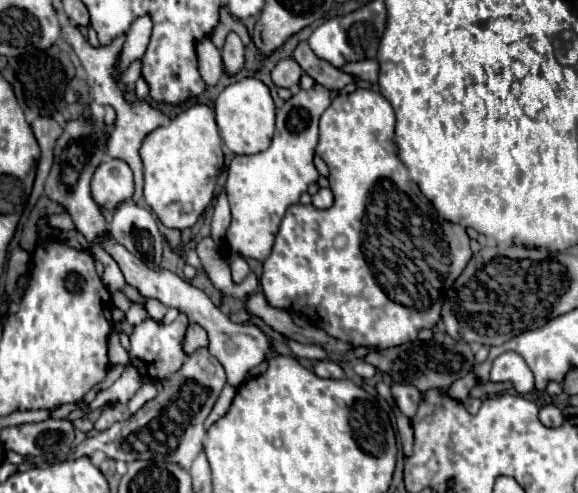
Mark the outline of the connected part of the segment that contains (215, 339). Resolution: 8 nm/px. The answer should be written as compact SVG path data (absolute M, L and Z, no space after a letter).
M104 231L100 247L118 263L118 267L124 273L124 279L126 279L128 285L136 287L142 295L146 295L150 299L162 301L166 307L176 307L178 311L184 311L192 323L198 323L208 331L208 339L210 339L208 349L224 365L224 371L228 375L228 385L238 387L246 379L246 373L270 355L268 339L256 325L236 325L236 323L232 323L210 301L210 297L202 289L198 289L192 283L180 279L176 273L170 273L170 271L164 271L164 269L160 269L160 271L148 269L148 265L144 265L144 261L140 261L138 257L128 253L128 249L124 249L124 245L120 245L110 231Z

